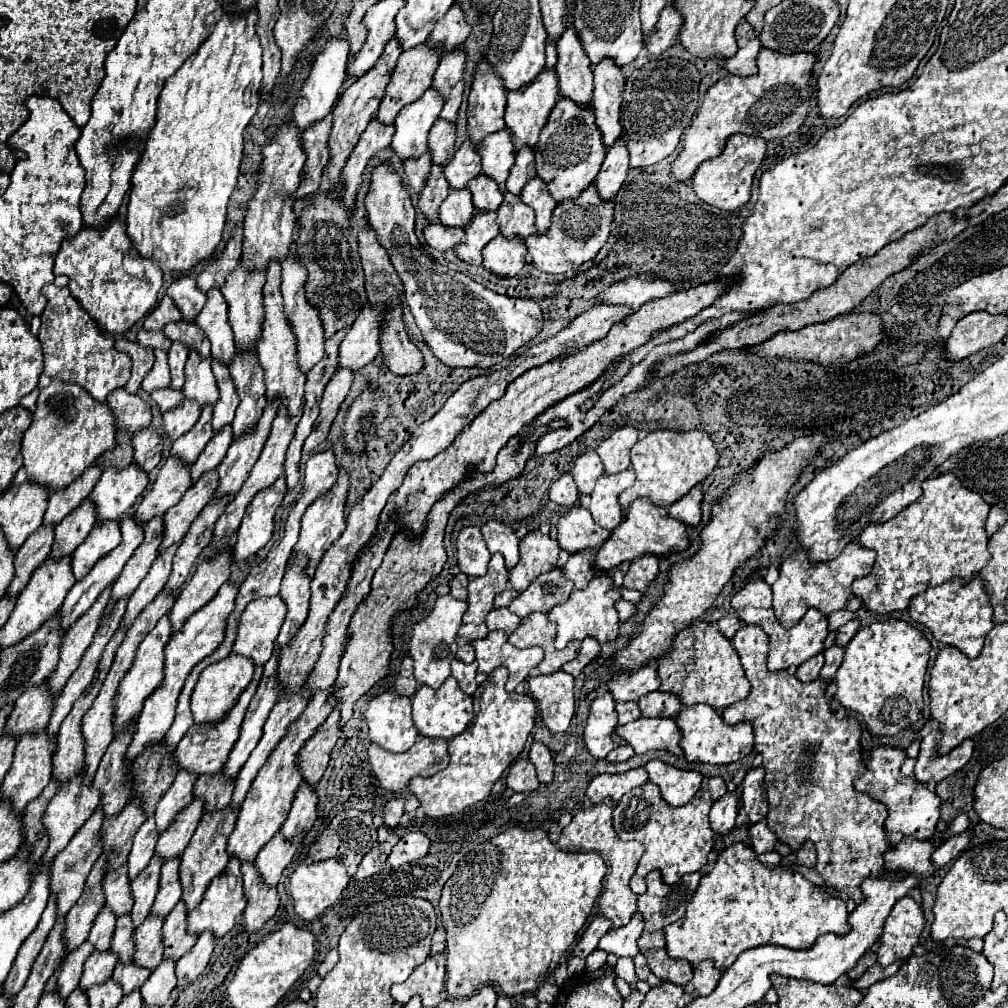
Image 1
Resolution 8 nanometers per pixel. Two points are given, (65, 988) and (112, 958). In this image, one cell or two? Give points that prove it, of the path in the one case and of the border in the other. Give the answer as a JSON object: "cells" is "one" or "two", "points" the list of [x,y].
{"cells":"two","points":[[79,986],[79,982],[83,973],[84,963],[86,962],[86,959],[95,950]]}

